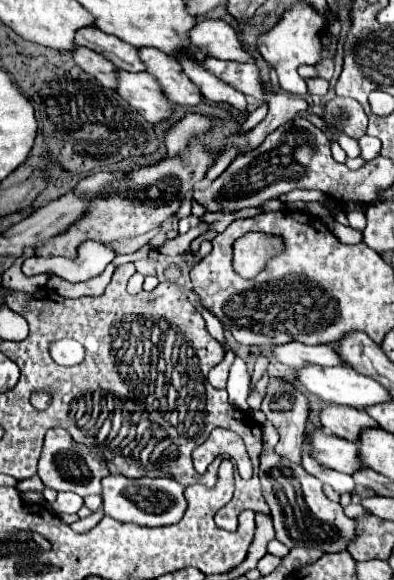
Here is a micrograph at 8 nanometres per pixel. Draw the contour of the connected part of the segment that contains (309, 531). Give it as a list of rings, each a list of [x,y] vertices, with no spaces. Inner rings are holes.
[[[271,449],[271,457],[261,459],[259,479],[263,487],[263,497],[271,507],[277,539],[289,549],[317,547],[323,553],[339,553],[357,539],[357,521],[349,519],[339,503],[329,501],[323,493],[321,481],[309,475],[301,465],[283,459]]]

